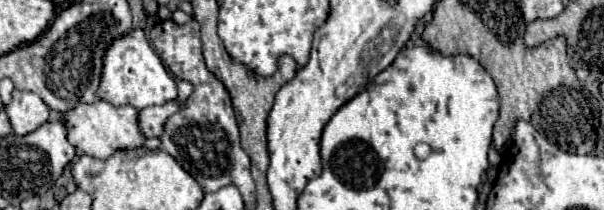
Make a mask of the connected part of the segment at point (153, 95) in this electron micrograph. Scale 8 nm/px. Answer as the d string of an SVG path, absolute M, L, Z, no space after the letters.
M131 30L127 36L115 40L103 58L103 80L99 86L99 98L113 104L131 104L137 110L155 104L167 104L177 98L177 84L161 64L155 50L149 46L143 30Z

